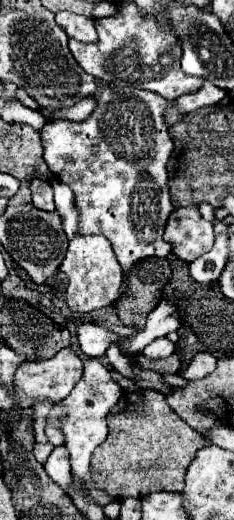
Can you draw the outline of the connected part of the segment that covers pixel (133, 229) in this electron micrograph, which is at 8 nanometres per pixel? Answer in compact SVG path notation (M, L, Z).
M99 88L95 98L97 108L87 120L49 120L41 128L41 140L45 148L43 158L55 178L73 188L75 204L79 208L81 234L103 234L111 242L123 272L127 272L137 260L147 256L167 256L171 252L171 244L163 240L167 216L175 210L167 186L167 162L173 152L173 140L163 124L163 104L167 100L141 88Z

